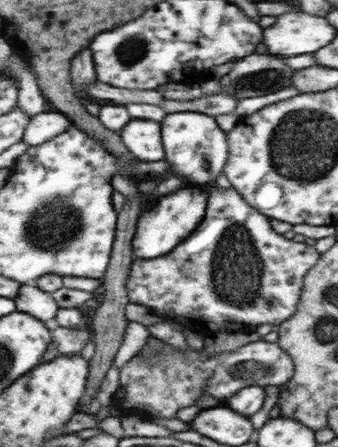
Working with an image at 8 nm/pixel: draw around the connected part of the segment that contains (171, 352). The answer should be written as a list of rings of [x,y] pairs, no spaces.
[[[152,334],[148,338],[144,351],[134,356],[120,370],[120,389],[113,398],[113,404],[124,414],[135,414],[144,416],[146,419],[153,419],[151,416],[159,418],[175,418],[179,410],[191,406],[197,402],[203,394],[209,394],[221,402],[225,402],[236,392],[239,392],[245,386],[277,386],[281,387],[286,382],[293,379],[296,373],[296,364],[294,358],[278,342],[266,342],[263,339],[247,343],[237,347],[232,352],[217,353],[216,355],[207,354],[205,351],[180,351],[165,341],[158,339]]]

